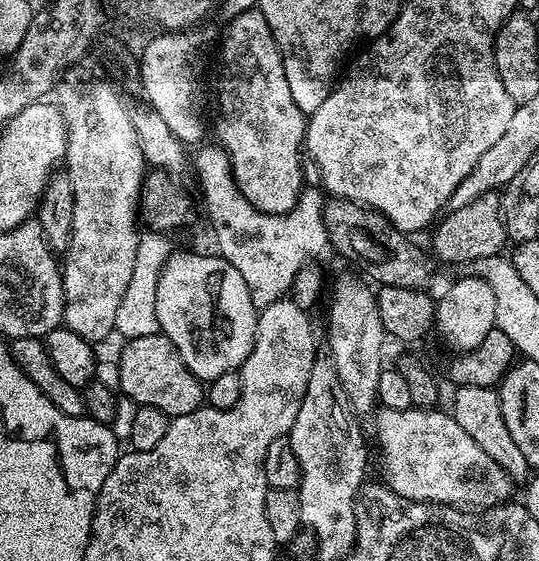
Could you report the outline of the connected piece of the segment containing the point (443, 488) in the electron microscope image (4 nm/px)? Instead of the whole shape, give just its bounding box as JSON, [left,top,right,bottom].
[374,408,513,512]

